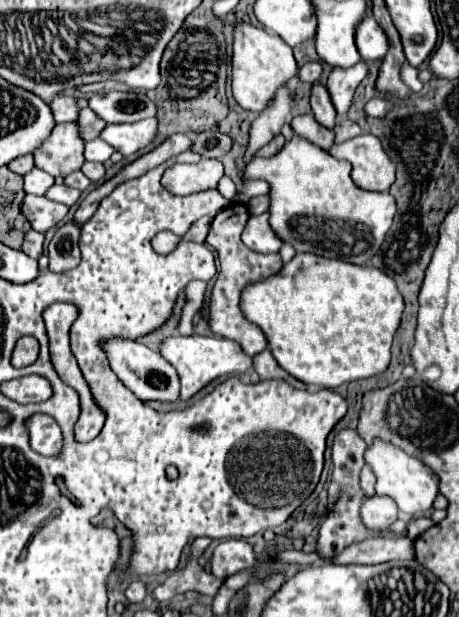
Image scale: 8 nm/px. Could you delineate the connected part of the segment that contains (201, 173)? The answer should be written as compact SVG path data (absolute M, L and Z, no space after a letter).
M203 157L195 165L173 165L173 167L169 167L165 171L165 175L163 175L163 185L165 185L167 191L173 191L173 193L195 193L195 191L217 187L217 181L221 177L223 177L223 165L221 165L221 161L219 159L205 159Z

